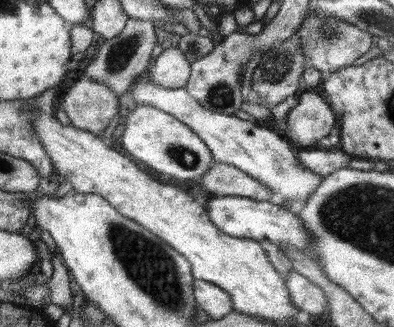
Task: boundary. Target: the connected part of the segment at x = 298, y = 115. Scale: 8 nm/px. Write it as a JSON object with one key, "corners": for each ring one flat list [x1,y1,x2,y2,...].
{"corners":[[314,91,303,92,298,104,292,107,287,118,286,139,295,147,309,147,318,144,328,136,336,124,330,104]]}

